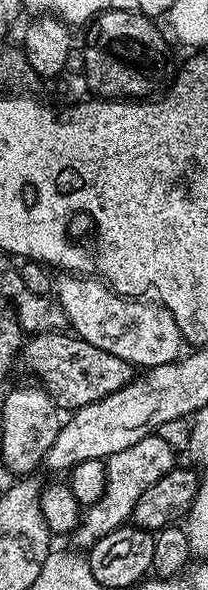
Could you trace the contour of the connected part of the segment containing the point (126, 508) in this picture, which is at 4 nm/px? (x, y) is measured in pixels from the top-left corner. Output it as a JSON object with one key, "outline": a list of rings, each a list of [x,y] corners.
{"outline":[[[157,434],[141,438],[141,442],[129,446],[129,450],[117,450],[117,454],[107,457],[103,497],[95,504],[86,505],[79,527],[73,533],[73,539],[80,544],[78,547],[89,550],[114,528],[124,527],[130,521],[133,506],[137,506],[137,498],[159,478],[169,474],[172,468],[176,467],[175,457],[177,457],[175,449],[171,448],[169,443],[163,441]]]}

